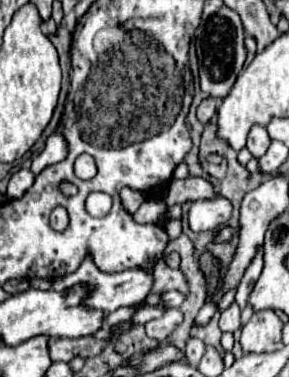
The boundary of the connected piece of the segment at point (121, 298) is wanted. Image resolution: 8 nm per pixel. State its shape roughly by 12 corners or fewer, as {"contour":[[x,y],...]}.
{"contour":[[90,254],[52,288],[84,284],[84,308],[114,312],[142,302],[152,274],[142,268],[100,272]]}

